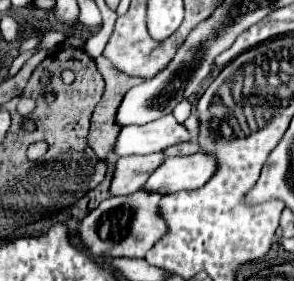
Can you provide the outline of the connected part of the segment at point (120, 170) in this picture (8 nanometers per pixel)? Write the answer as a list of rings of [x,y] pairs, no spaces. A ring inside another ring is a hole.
[[[147,154],[147,156],[127,156],[115,162],[115,174],[111,180],[109,194],[111,196],[125,196],[133,194],[143,186],[149,174],[163,162],[163,154]]]

